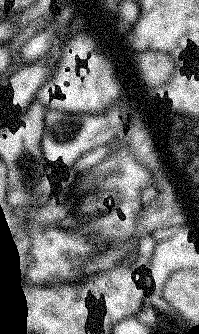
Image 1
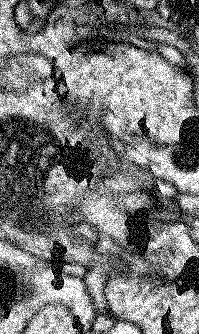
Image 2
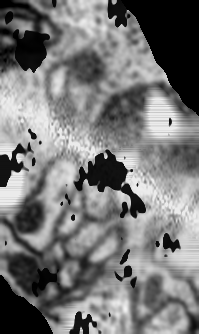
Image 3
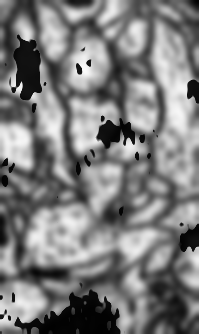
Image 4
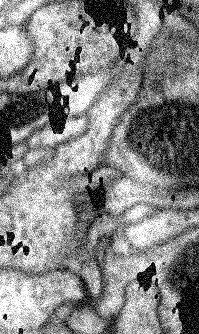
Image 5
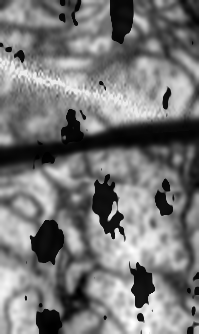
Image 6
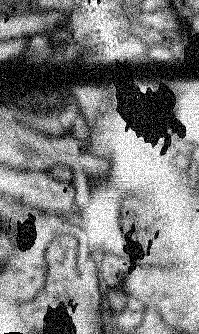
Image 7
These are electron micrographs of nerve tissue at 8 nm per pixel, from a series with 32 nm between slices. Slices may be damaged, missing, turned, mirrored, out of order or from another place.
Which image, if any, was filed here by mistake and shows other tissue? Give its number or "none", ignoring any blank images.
4

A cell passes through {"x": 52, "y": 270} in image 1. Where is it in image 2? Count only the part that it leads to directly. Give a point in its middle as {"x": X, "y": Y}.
{"x": 178, "y": 250}

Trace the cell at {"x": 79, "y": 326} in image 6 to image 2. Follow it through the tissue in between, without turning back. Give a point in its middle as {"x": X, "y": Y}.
{"x": 103, "y": 322}

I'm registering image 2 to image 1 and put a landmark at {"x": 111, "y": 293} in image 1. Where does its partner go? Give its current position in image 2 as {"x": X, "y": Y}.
{"x": 140, "y": 296}

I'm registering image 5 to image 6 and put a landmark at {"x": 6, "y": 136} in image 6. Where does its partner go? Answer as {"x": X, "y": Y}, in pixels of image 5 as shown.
{"x": 193, "y": 76}

